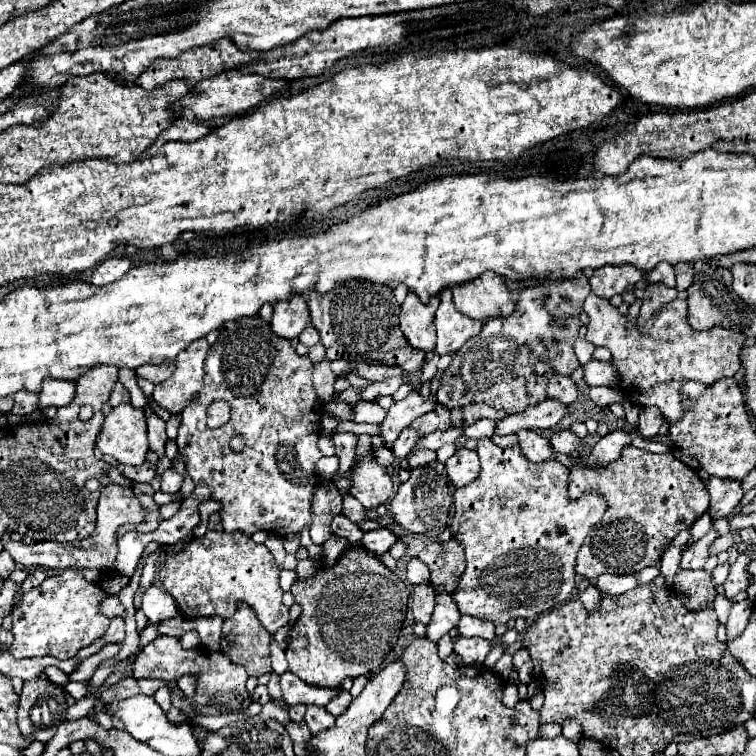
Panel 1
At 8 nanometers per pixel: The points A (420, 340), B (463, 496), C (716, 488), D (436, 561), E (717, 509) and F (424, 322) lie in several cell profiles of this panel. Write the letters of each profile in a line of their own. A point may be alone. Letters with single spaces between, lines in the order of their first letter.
A F
B
C E
D

